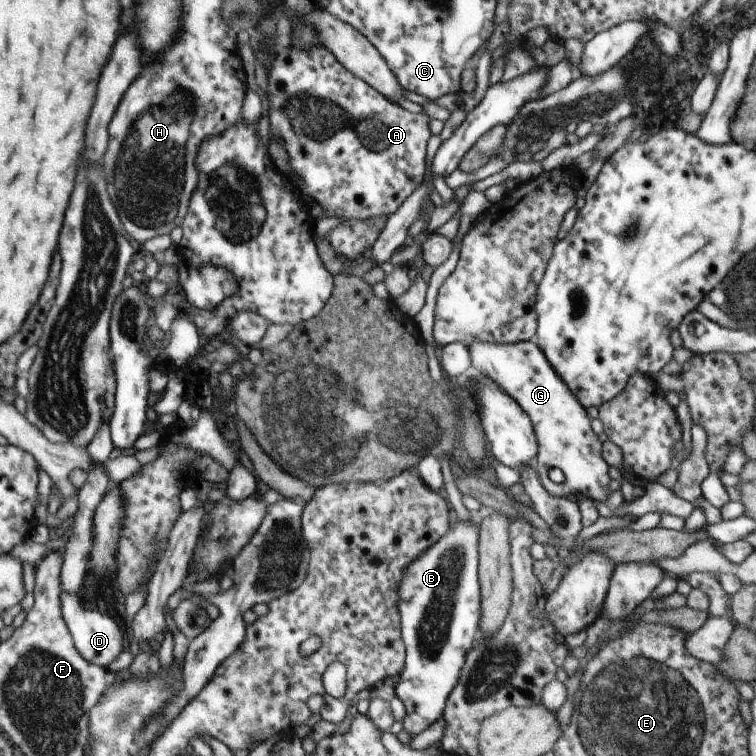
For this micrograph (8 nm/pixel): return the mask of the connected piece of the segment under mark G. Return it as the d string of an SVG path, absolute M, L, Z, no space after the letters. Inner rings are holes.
M473 342L467 348L473 368L494 382L501 392L506 392L530 418L538 440L534 467L543 489L551 496L584 495L605 504L610 495L610 479L607 476L608 466L601 458L601 443L590 428L590 419L587 418L583 406L555 374L535 342ZM552 468L558 468L563 473L561 483L554 484L549 480L547 472Z

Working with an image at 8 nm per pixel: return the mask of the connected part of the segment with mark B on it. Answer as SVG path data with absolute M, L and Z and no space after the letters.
M472 513L470 522L457 520L442 539L423 550L423 554L409 564L399 584L398 612L401 638L406 644L406 667L399 674L395 697L405 708L401 730L410 737L426 731L443 715L450 693L461 678L467 650L479 633L479 519L479 513Z

